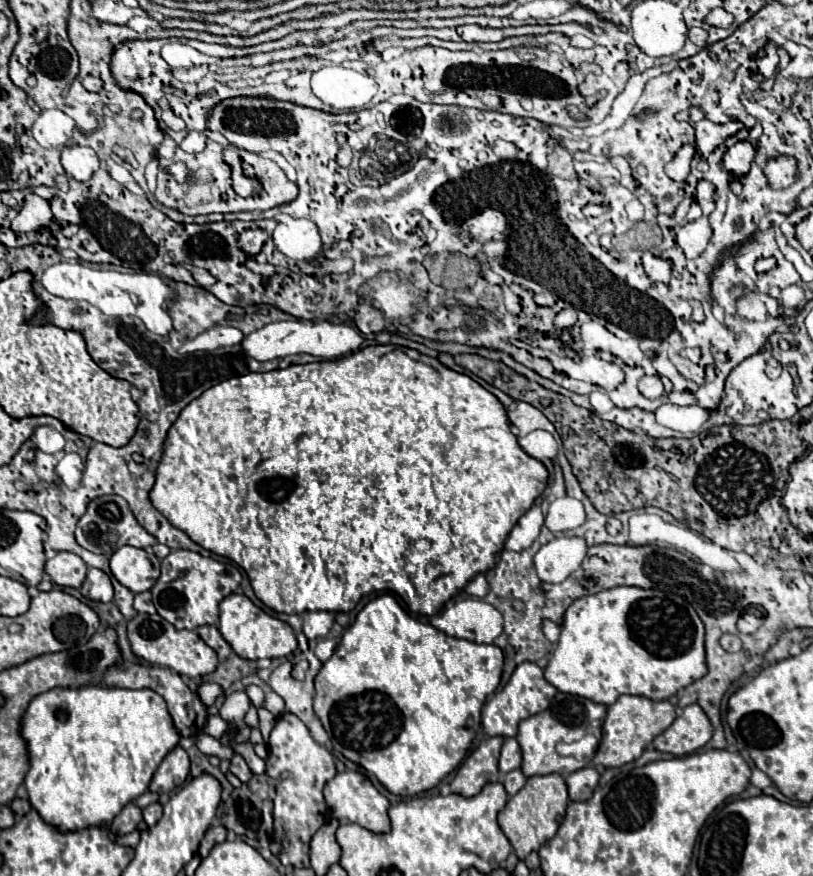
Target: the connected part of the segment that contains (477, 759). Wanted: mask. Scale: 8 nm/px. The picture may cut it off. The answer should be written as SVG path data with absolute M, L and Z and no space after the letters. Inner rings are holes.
M484 738L480 746L460 764L454 780L450 782L450 790L464 798L476 796L486 784L498 782L498 756L504 738Z

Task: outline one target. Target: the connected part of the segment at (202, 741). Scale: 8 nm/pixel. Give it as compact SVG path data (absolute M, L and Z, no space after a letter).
M200 734L198 736L198 742L196 742L198 750L206 756L218 756L218 758L232 758L234 750L230 746L224 746L220 744L220 740L208 736L208 734Z

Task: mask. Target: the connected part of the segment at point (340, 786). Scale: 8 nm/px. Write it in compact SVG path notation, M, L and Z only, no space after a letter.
M350 770L336 774L330 782L326 782L324 798L326 798L326 804L328 804L334 818L360 824L370 832L390 832L390 818L388 818L390 802L386 796L382 796L374 788L374 784L368 780L366 774L350 772Z

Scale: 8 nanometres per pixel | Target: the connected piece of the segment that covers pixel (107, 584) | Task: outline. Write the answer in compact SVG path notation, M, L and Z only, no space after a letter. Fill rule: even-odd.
M96 568L88 570L88 576L86 576L80 592L84 598L90 598L94 602L112 602L112 598L114 598L110 578L102 570L96 570Z

